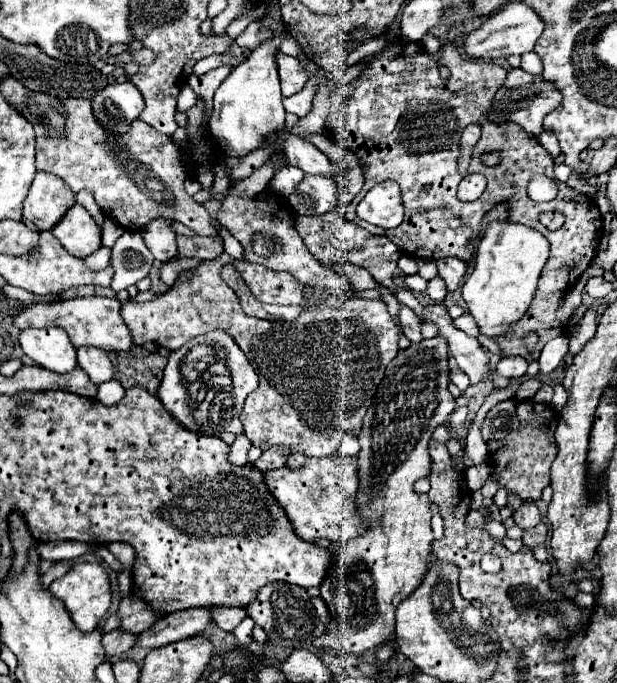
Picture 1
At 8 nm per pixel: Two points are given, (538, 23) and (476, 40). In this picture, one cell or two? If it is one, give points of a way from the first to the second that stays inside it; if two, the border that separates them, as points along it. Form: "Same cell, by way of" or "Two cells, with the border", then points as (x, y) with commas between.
Same cell, by way of (507, 19)

